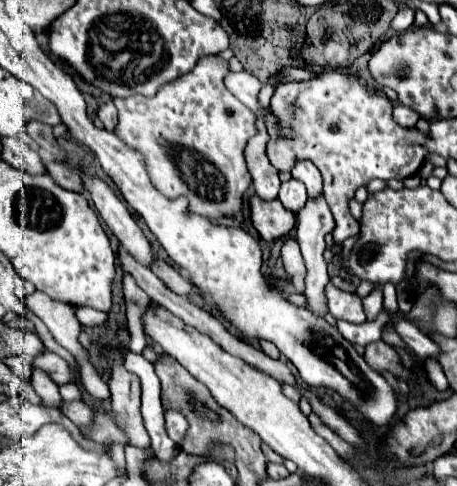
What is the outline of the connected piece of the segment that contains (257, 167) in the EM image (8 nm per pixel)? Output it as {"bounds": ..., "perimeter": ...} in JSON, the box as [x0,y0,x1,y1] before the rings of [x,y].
{"bounds":[247,114,281,200],"perimeter":[[[257,114],[257,120],[259,120],[259,132],[247,144],[247,162],[249,162],[249,170],[253,176],[253,186],[255,186],[257,196],[263,200],[273,200],[277,198],[281,180],[277,176],[277,168],[269,162],[265,154],[269,134],[265,134],[265,124],[261,122],[261,114]]]}

